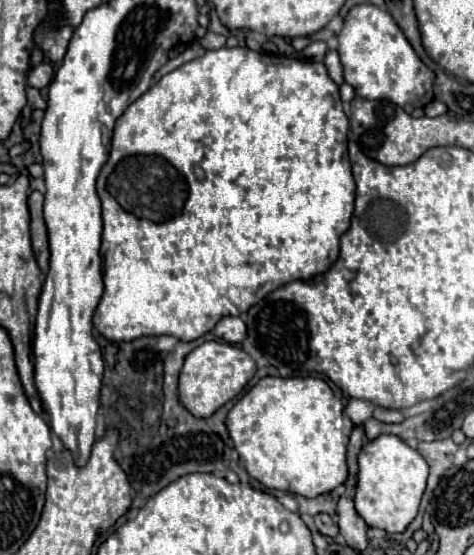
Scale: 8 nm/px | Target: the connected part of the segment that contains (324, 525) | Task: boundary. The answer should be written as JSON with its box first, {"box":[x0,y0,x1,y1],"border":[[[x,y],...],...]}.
{"box":[314,514,338,538],"border":[[[316,514],[314,516],[314,524],[316,524],[316,528],[324,536],[330,536],[330,538],[338,536],[338,524],[336,524],[336,520],[332,516],[328,516],[328,514]]]}

